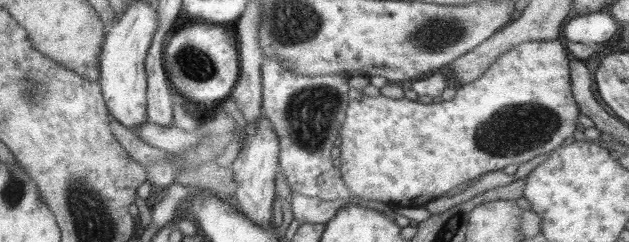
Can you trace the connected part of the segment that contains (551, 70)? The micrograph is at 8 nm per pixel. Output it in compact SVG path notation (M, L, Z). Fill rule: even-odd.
M559 41L528 42L501 54L479 79L459 86L454 99L449 102L436 100L431 105L423 105L423 103L411 101L411 99L405 97L403 99L391 99L392 97L385 97L383 94L379 96L363 95L363 99L351 99L349 107L347 107L347 118L343 120L339 132L339 137L341 137L340 162L342 163L340 172L343 181L355 197L382 201L389 205L421 207L436 197L446 195L452 187L457 187L457 185L466 183L471 179L477 179L487 172L503 170L507 165L522 164L538 155L555 151L562 146L567 137L573 136L581 114L571 91L570 63L571 55Z

